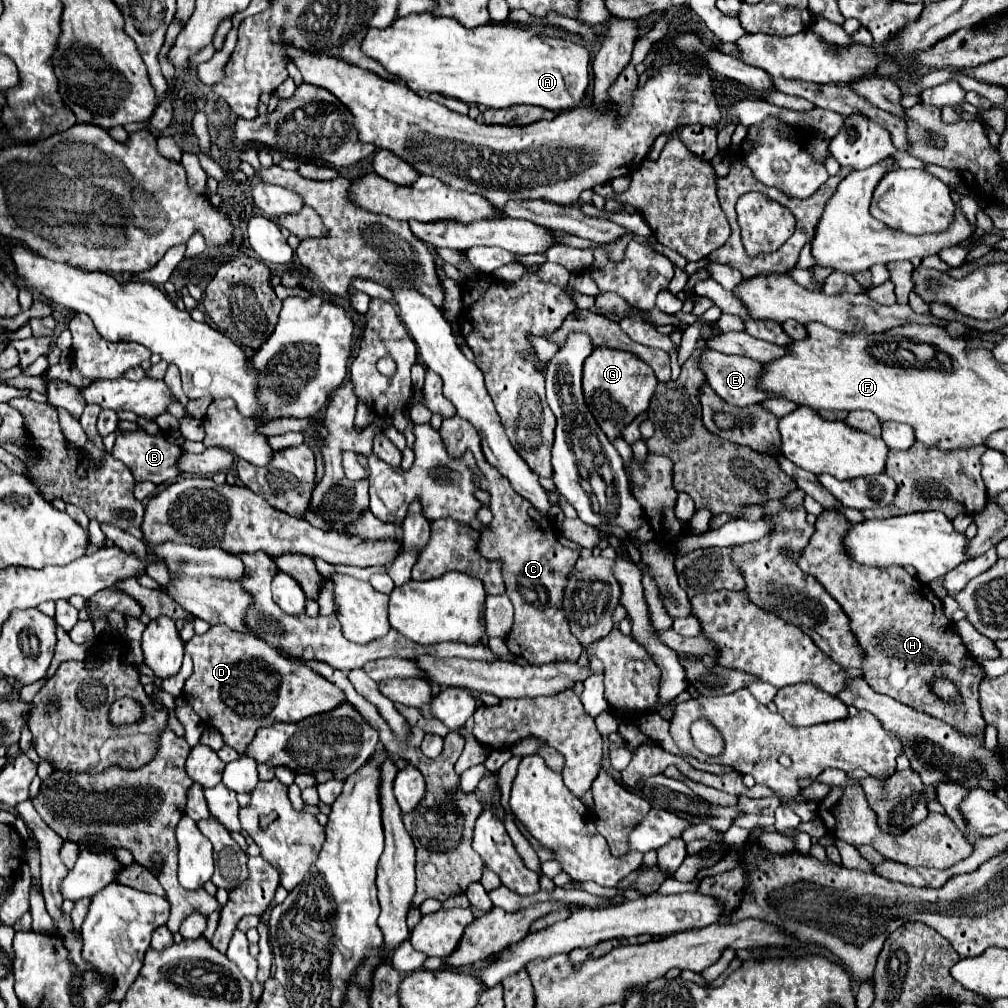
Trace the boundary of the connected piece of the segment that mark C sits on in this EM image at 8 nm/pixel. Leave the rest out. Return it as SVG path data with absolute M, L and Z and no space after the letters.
M452 417L442 421L440 437L452 459L462 457L470 451L476 459L478 471L484 479L476 477L476 487L490 493L490 511L494 521L480 531L480 541L476 545L478 553L488 561L502 563L502 577L506 583L506 595L514 605L514 625L506 637L506 647L530 664L544 664L548 661L578 661L582 653L580 641L570 633L568 621L562 607L562 589L566 585L566 575L572 571L574 561L580 557L578 551L562 547L558 541L558 531L546 513L540 513L528 499L518 497L510 481L500 475L498 469L488 465L482 449L480 435L462 417Z

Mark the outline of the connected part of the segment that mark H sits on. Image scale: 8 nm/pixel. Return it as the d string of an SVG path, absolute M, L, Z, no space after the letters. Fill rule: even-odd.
M822 511L818 515L816 521L816 533L812 535L810 543L802 549L796 565L808 573L814 575L824 589L828 589L828 593L840 603L840 607L844 609L844 613L850 619L850 629L858 641L858 645L864 651L864 661L862 661L862 671L864 671L864 679L868 681L868 685L876 691L876 693L884 693L894 697L896 701L928 713L936 719L942 719L944 723L952 725L954 729L962 731L962 733L970 733L970 735L982 735L984 737L984 717L980 713L980 699L978 699L978 685L980 681L986 677L984 669L978 665L978 661L968 653L968 649L964 647L960 635L956 633L954 623L944 615L944 607L942 601L932 593L930 585L922 583L920 579L908 575L902 567L894 565L888 569L876 569L870 565L856 565L848 553L844 553L844 533L848 533L850 521L836 511ZM944 677L948 681L952 681L958 689L958 699L954 703L944 701L942 697L938 697L932 691L932 683L934 679Z

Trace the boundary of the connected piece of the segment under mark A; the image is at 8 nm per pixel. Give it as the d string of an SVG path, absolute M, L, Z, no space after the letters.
M416 13L396 19L386 29L370 29L364 39L364 51L378 59L390 73L408 81L416 93L442 93L468 105L484 105L488 109L504 109L512 105L538 105L550 111L578 107L588 87L588 49L580 43L548 37L530 27L512 23L488 23L476 29L462 27L456 19L434 17L432 13Z

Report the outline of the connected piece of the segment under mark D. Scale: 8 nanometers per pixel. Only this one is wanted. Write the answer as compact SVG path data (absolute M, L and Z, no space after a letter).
M216 625L204 635L194 635L184 647L194 661L194 673L184 683L184 699L198 713L202 723L218 729L224 735L224 743L238 753L246 751L260 727L298 723L346 703L344 693L328 679L284 657L272 645L250 633L238 633L226 625Z

